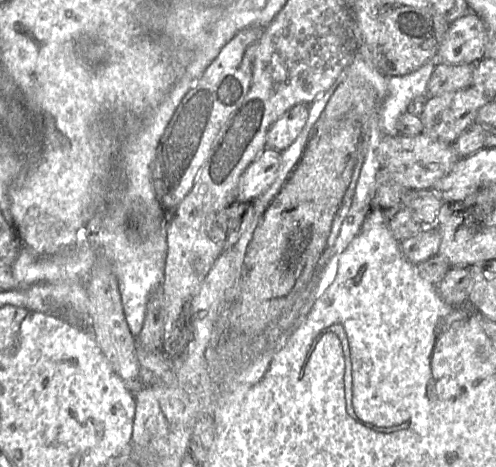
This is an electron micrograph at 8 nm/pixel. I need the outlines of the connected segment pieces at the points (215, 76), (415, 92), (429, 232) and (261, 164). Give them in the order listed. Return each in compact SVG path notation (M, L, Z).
M252 26L238 32L185 95L171 118L160 140L152 172L154 189L158 201L165 212L166 224L168 222L167 213L175 209L192 190L196 177L207 160L222 128L232 112L247 95L252 83L254 54L264 29Z
M430 61L417 70L402 76L388 76L387 94L380 108L379 127L384 134L398 133L397 121L407 111L410 101L417 97L429 97L427 85L436 66Z
M424 228L417 235L400 242L400 249L410 263L416 265L438 254L441 235L435 228Z
M266 147L247 167L239 180L238 200L249 204L275 181L281 163L281 152Z

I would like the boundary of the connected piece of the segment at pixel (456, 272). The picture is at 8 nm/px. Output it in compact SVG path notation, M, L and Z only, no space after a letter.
M470 266L451 267L442 281L436 285L441 298L450 306L468 304L471 288Z

